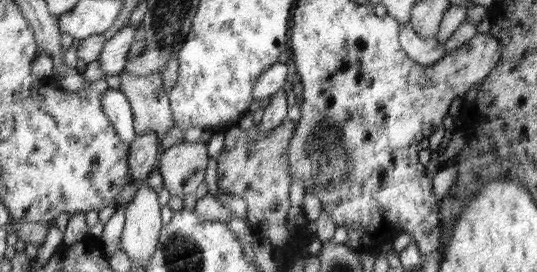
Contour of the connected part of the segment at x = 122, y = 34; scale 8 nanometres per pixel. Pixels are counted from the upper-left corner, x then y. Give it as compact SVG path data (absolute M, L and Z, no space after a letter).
M136 24L136 26L122 27L116 34L105 41L105 45L102 47L98 62L104 70L104 74L108 76L116 76L122 73L124 66L130 61L128 58L128 51L134 42L134 35L136 35L136 29L143 26L142 24Z

